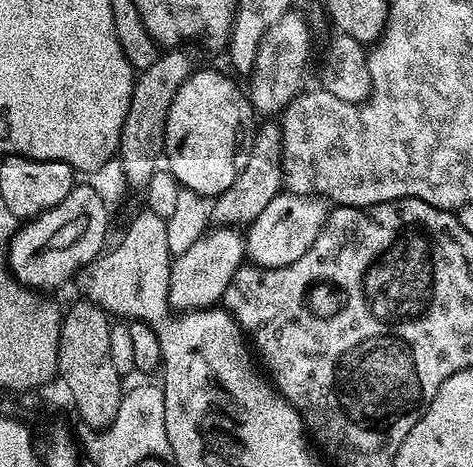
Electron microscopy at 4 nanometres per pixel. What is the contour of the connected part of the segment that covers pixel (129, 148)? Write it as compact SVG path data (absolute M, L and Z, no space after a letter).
M171 47L160 52L153 67L142 70L135 78L129 111L125 115L125 127L121 127L117 160L123 165L128 182L132 186L145 187L164 156L165 123L169 119L169 107L173 107L173 95L191 78L193 64L186 48Z

